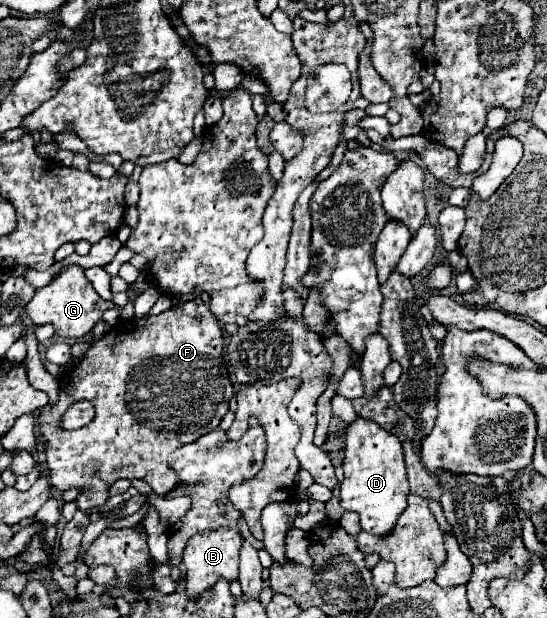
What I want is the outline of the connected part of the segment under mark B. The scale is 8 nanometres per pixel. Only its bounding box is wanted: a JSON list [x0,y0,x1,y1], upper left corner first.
[184,529,242,601]

